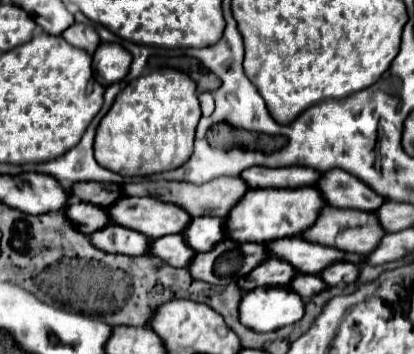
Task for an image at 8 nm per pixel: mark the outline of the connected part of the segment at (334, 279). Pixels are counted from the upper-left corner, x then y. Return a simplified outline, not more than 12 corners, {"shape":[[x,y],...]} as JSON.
{"shape":[[336,262],[320,278],[328,286],[354,284],[358,266]]}

